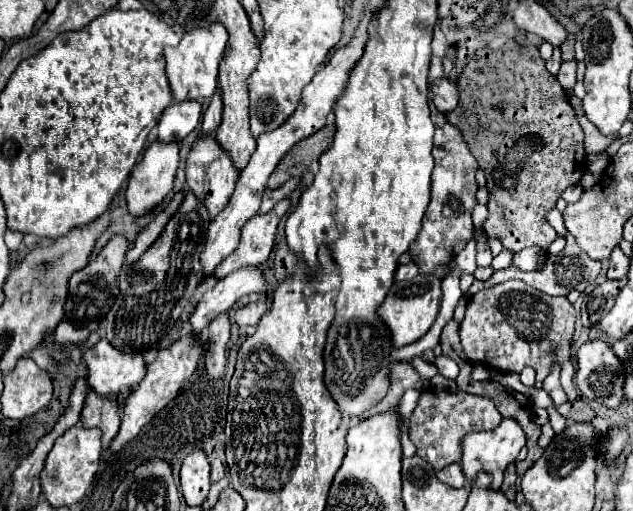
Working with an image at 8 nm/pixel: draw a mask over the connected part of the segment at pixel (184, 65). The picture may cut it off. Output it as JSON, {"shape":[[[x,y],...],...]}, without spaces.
{"shape":[[[213,22],[205,28],[189,30],[179,42],[179,46],[165,48],[167,78],[169,78],[175,100],[201,100],[201,98],[209,98],[215,92],[217,68],[219,68],[219,62],[223,60],[227,40],[229,40],[229,34],[223,28],[223,24]]]}

